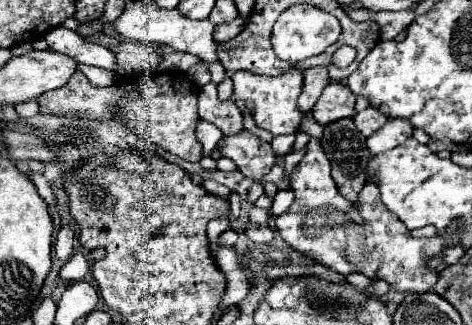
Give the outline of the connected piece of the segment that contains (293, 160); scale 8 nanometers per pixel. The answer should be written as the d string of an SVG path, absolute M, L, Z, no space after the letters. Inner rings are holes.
M303 148L299 151L291 151L289 154L285 155L285 181L289 184L289 174L294 170L295 166L302 160L306 149Z

